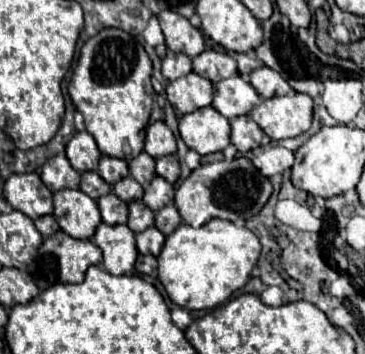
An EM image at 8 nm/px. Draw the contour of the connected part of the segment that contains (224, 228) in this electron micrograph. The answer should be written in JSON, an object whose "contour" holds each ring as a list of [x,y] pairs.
{"contour":[[[210,219],[198,229],[182,223],[166,237],[162,253],[158,255],[158,279],[176,305],[190,311],[212,309],[228,301],[234,291],[248,283],[258,257],[260,241],[246,227],[224,219]]]}

